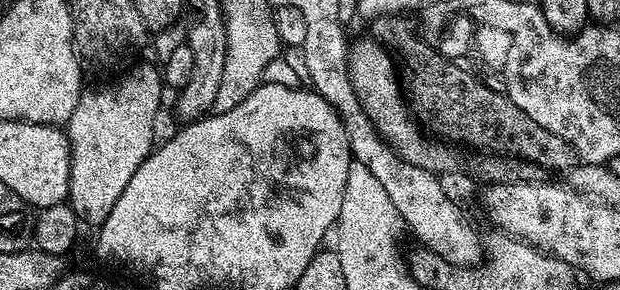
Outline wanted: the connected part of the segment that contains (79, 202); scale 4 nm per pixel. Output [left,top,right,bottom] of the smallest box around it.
[65,64,164,224]

